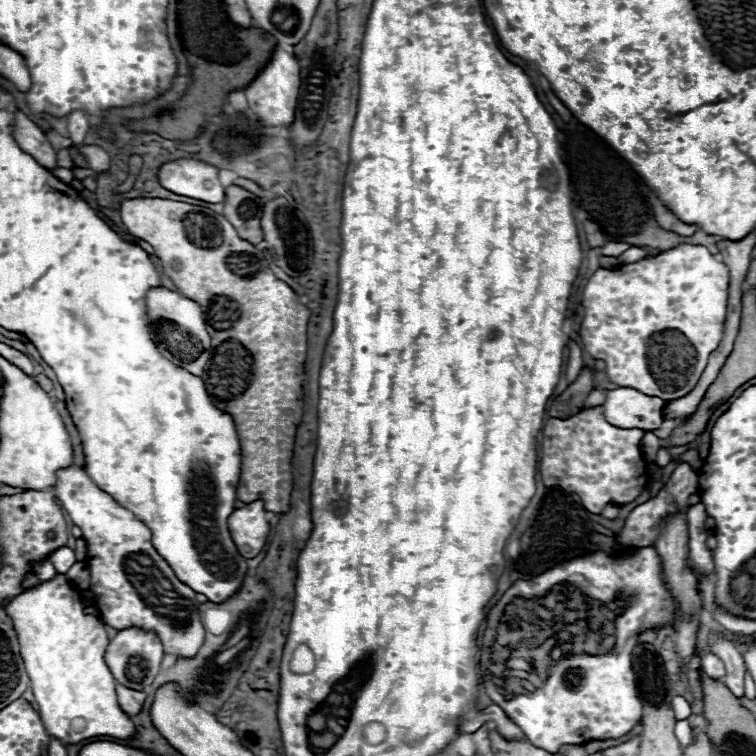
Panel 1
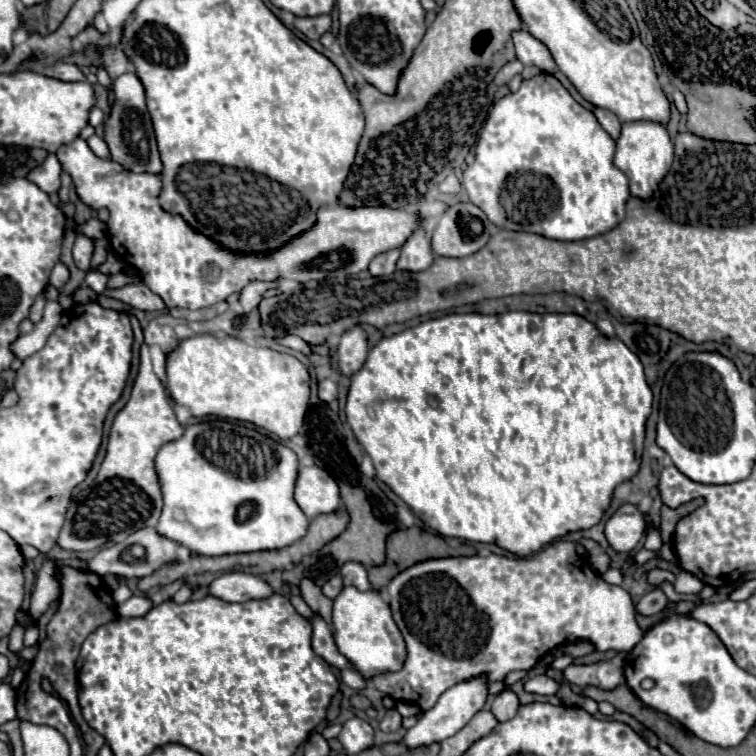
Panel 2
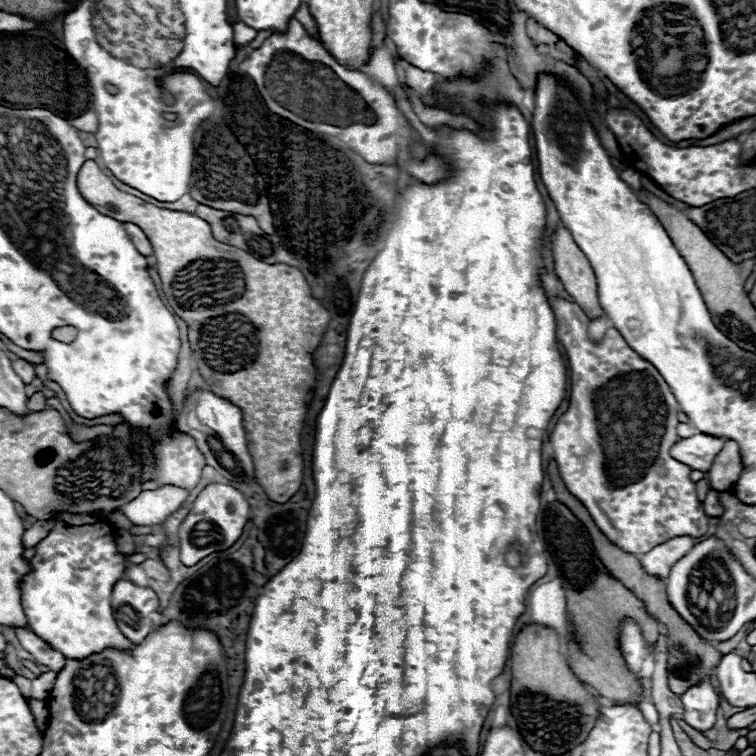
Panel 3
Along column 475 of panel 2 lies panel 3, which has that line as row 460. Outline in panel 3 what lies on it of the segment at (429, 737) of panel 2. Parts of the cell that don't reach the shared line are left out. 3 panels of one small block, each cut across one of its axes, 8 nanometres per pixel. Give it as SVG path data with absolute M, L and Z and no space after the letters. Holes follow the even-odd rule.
M696 434L696 436L684 438L676 446L672 446L670 454L678 462L684 462L686 466L690 466L692 470L700 470L706 474L706 472L710 472L716 456L724 448L724 444L726 444L724 438Z

